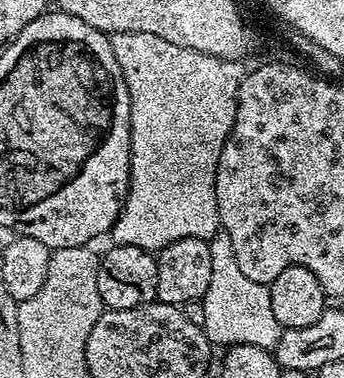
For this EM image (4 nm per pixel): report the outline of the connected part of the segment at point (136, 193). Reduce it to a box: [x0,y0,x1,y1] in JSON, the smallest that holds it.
[112,32,238,250]

